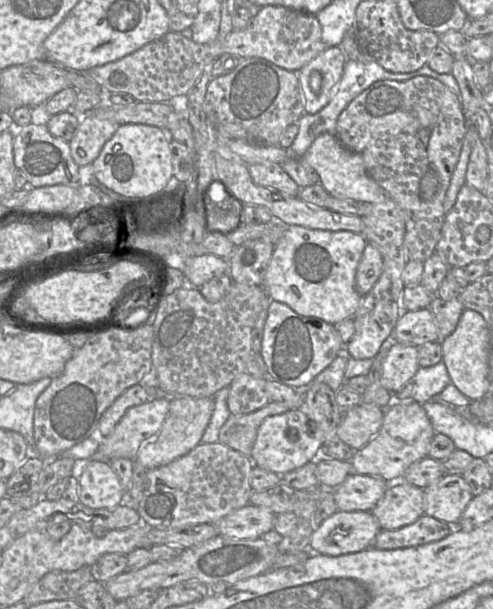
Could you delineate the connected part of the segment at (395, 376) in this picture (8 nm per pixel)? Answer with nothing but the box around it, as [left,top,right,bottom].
[381,343,420,393]

